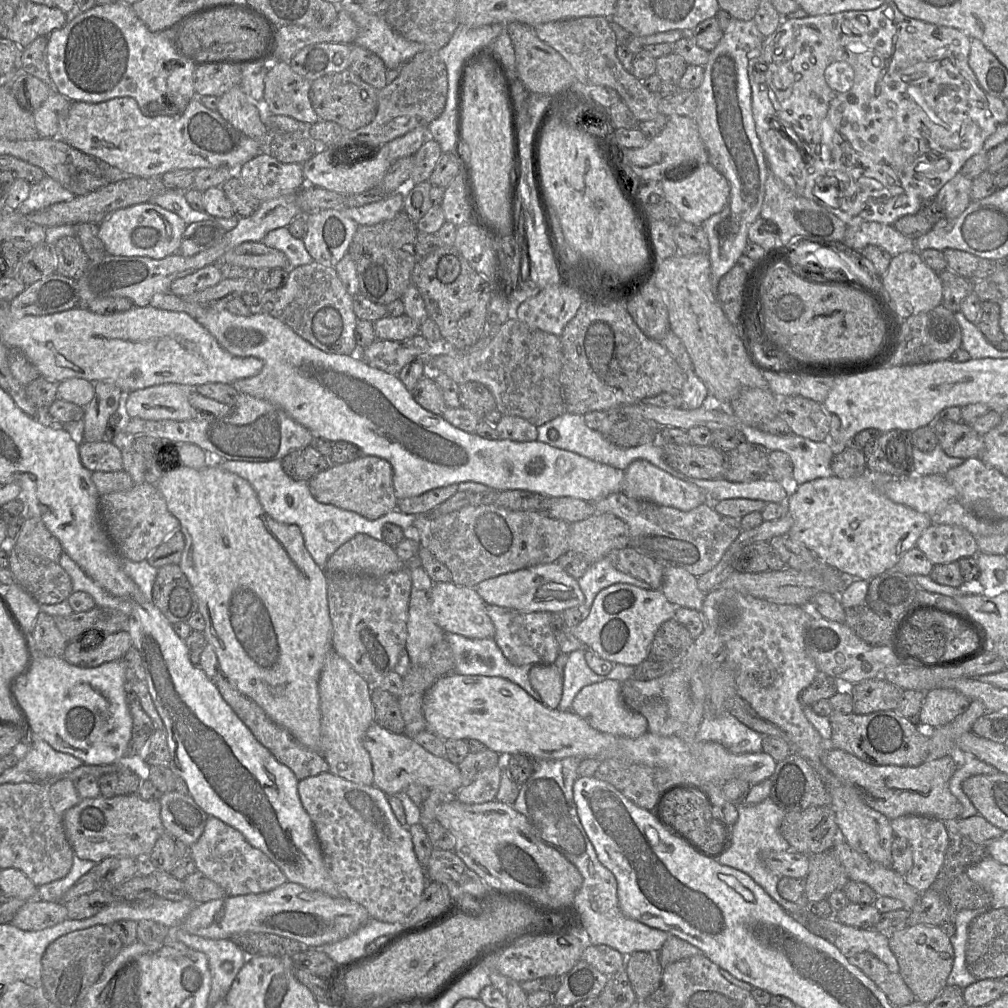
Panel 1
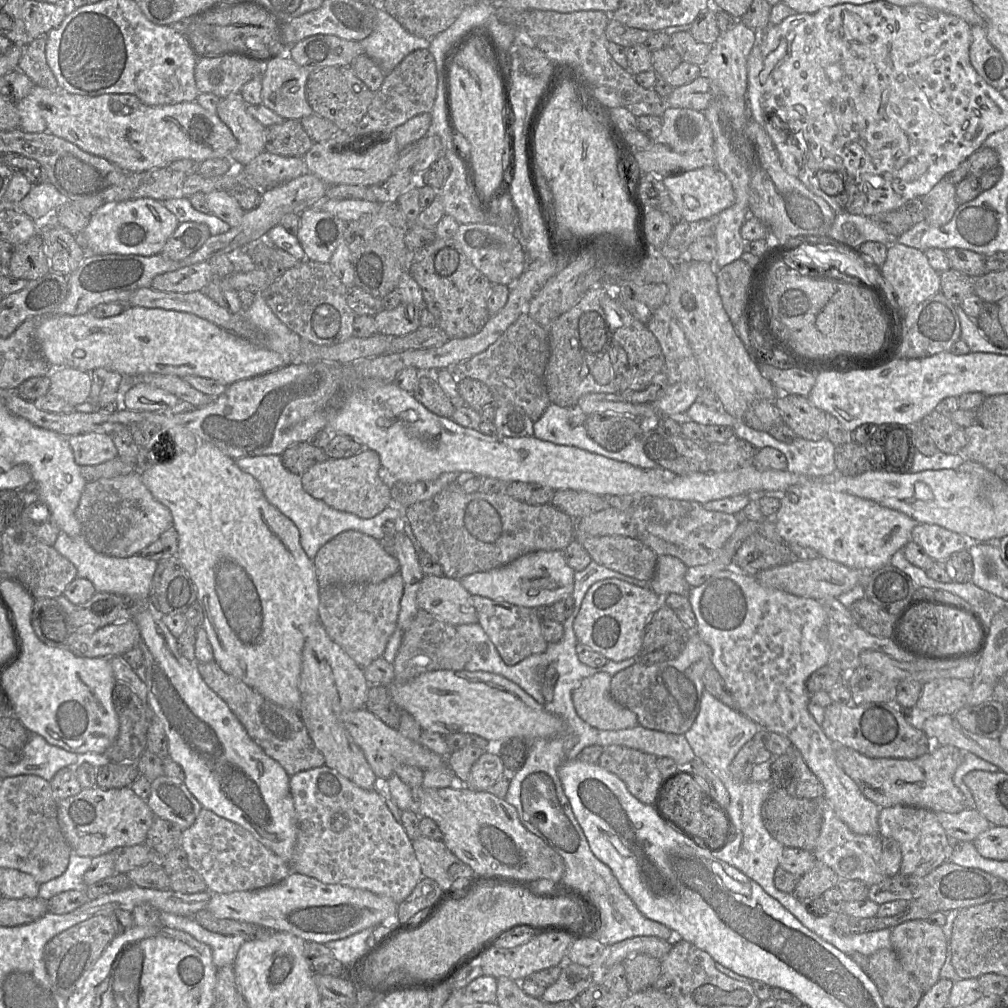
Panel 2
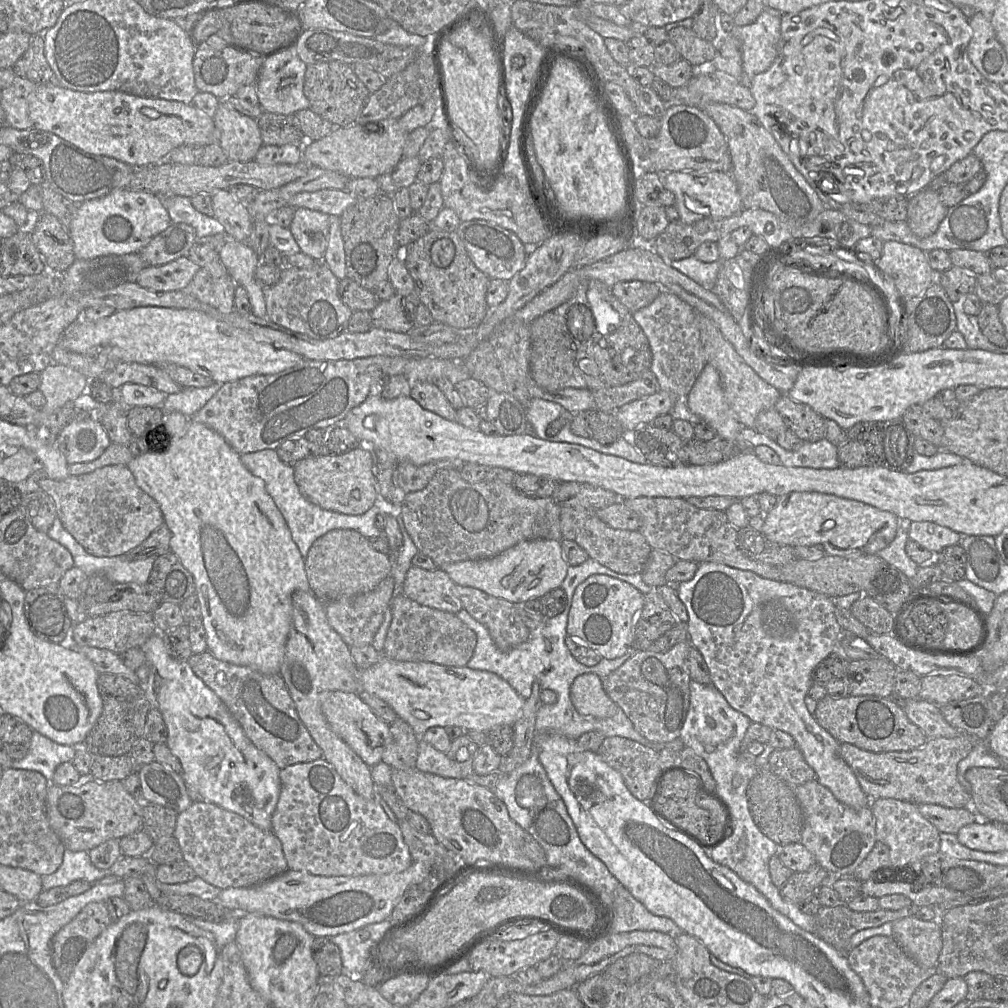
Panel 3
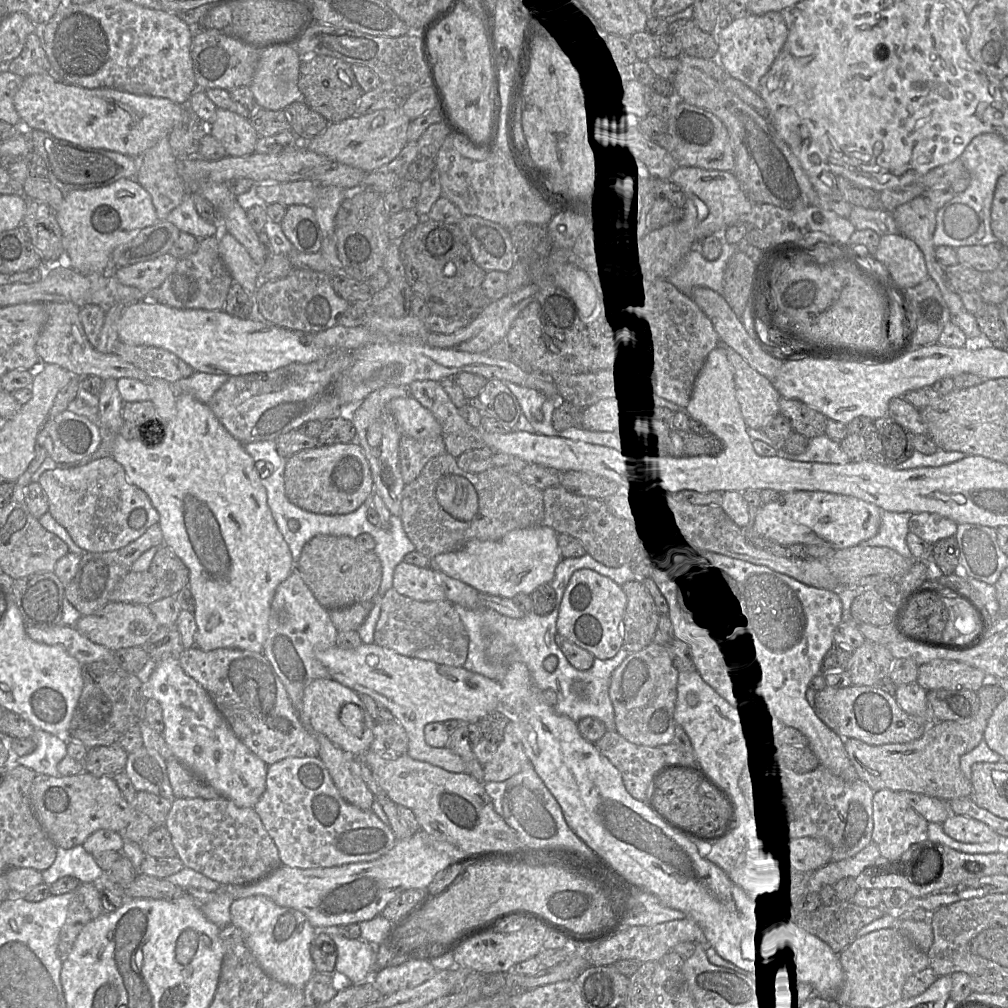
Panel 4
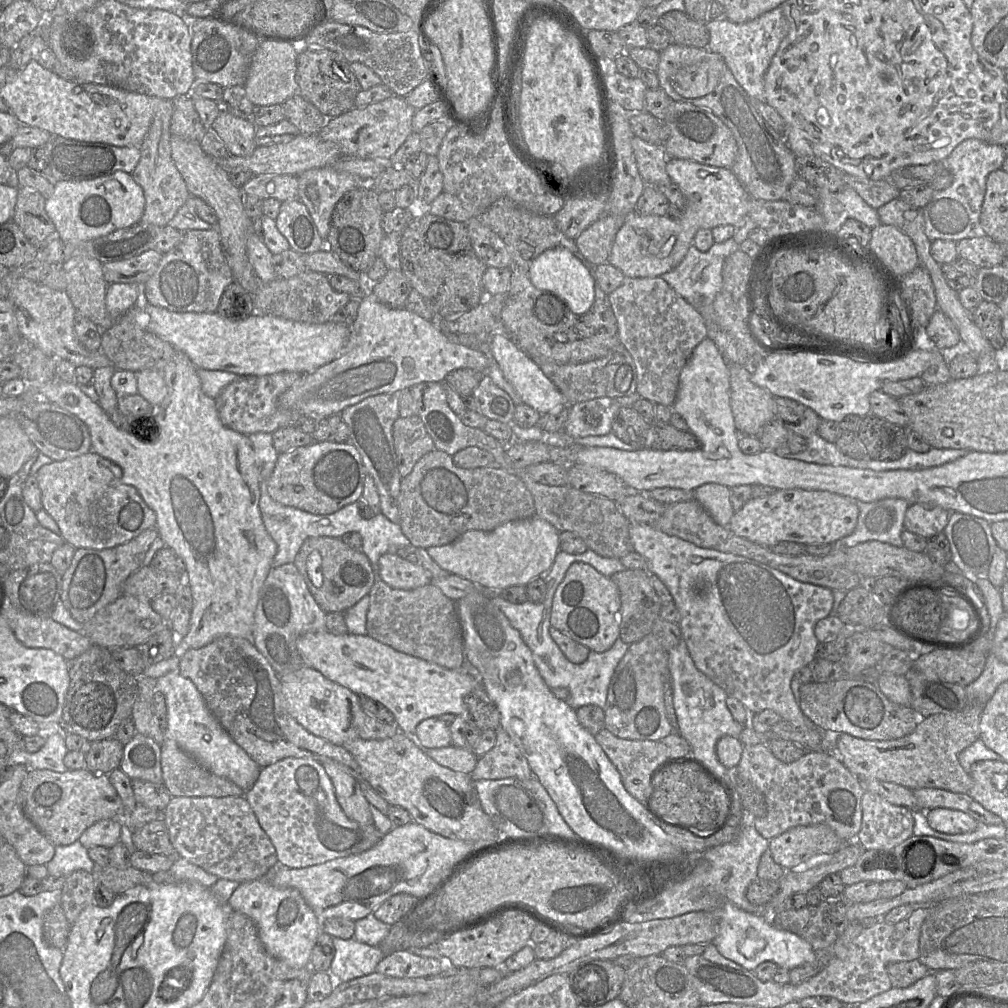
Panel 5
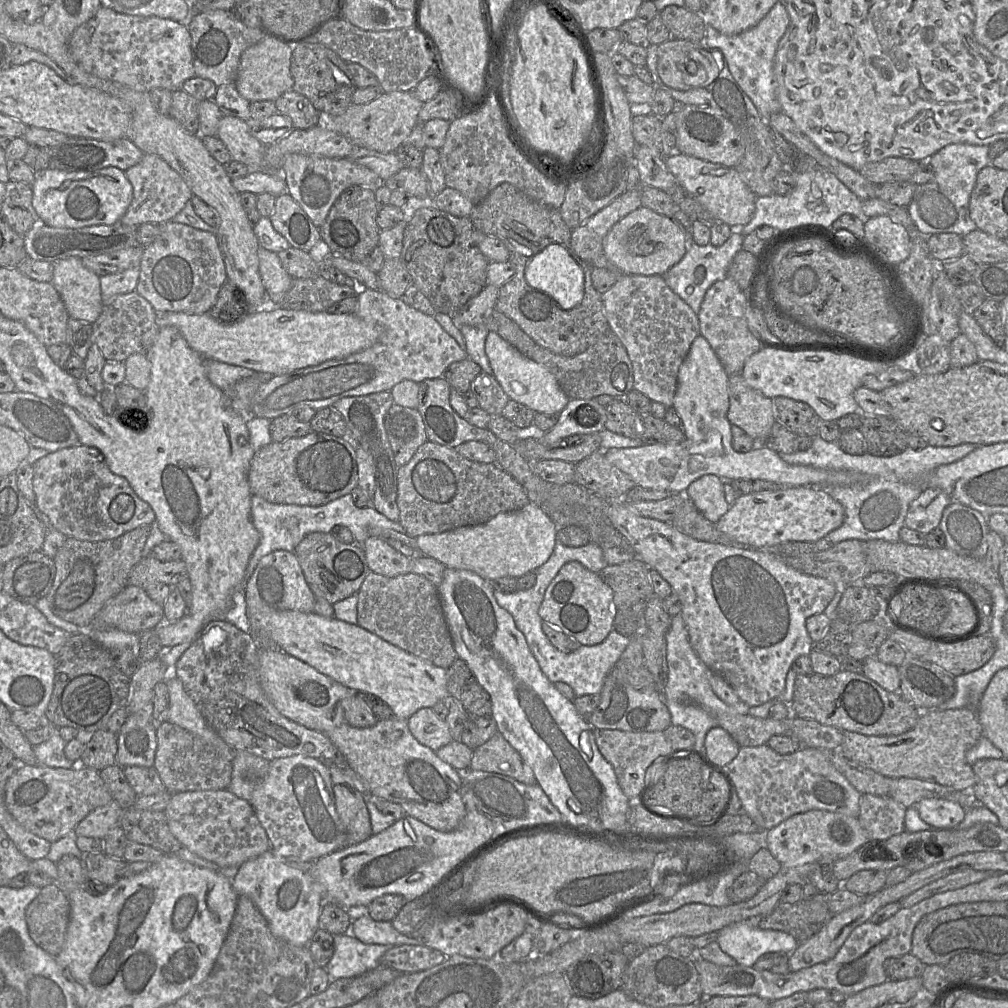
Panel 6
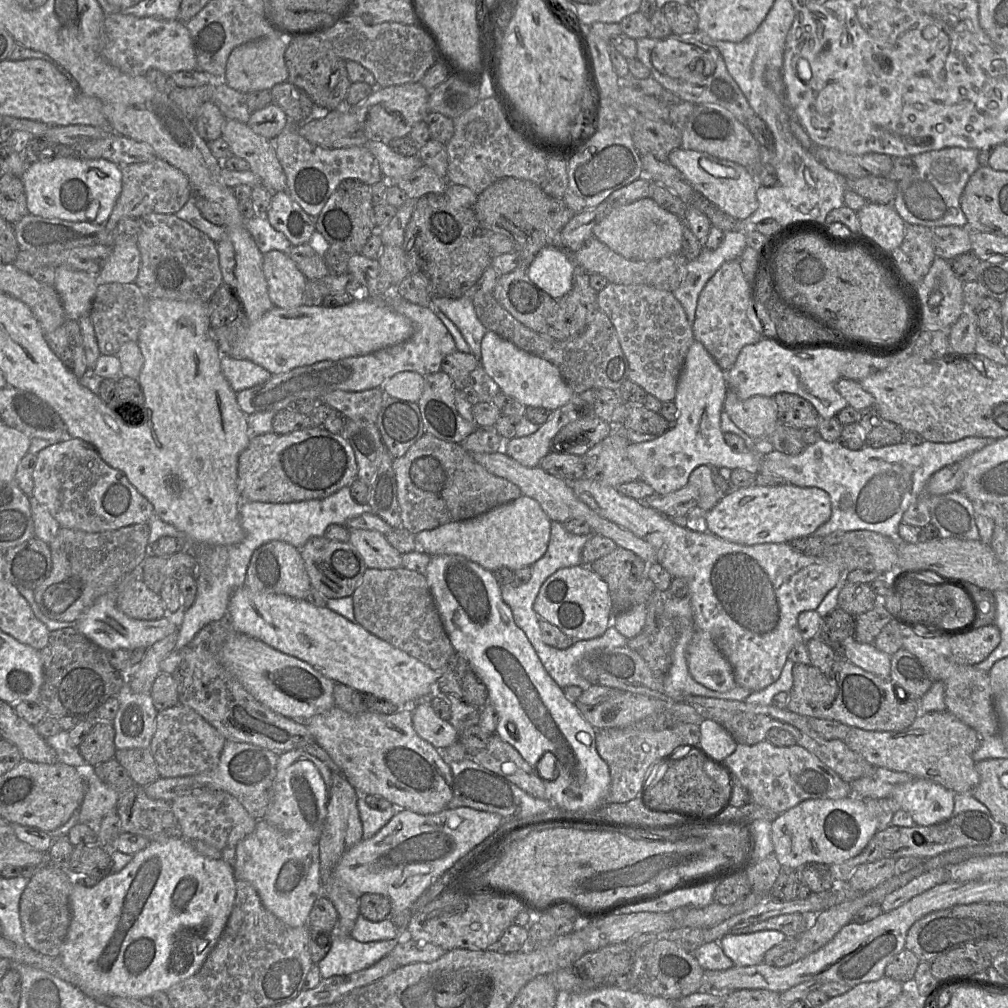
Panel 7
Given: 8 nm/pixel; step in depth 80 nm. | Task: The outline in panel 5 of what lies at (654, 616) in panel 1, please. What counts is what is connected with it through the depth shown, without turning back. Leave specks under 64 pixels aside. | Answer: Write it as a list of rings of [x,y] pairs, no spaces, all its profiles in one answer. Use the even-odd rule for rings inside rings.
[[[574,562],[557,587],[551,607],[551,626],[596,652],[610,649],[620,637],[621,598],[616,583],[584,562]]]

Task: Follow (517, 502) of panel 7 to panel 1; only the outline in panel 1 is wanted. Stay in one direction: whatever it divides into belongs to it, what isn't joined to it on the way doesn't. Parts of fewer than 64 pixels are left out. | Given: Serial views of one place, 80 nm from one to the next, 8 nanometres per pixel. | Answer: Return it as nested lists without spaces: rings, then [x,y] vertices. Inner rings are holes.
[[[556,562],[502,574],[480,582],[474,589],[486,604],[525,612],[561,613],[568,608],[578,608],[585,599],[577,580],[566,573]]]

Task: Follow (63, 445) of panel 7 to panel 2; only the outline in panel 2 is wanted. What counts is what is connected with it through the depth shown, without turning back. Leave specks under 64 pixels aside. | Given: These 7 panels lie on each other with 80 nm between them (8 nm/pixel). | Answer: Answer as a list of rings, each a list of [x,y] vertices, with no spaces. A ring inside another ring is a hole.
[[[138,471],[87,482],[76,509],[76,517],[82,528],[82,536],[96,552],[119,558],[139,555],[163,532],[173,527],[170,510],[154,498]]]

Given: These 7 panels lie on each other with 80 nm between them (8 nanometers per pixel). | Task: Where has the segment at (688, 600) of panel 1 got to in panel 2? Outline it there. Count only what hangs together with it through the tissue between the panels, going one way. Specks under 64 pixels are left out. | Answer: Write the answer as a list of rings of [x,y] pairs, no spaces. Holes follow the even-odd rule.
[[[660,555],[657,557],[654,575],[648,582],[649,587],[660,597],[670,593],[688,597],[691,586],[685,579],[687,568],[674,556]]]

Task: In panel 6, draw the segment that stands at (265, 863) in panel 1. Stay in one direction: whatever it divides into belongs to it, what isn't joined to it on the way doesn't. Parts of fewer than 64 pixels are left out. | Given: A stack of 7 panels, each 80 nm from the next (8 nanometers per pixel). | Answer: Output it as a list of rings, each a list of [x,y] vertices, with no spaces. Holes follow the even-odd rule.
[[[229,790],[172,793],[164,810],[169,829],[191,853],[215,863],[219,869],[239,867],[271,849],[269,838],[249,801]]]

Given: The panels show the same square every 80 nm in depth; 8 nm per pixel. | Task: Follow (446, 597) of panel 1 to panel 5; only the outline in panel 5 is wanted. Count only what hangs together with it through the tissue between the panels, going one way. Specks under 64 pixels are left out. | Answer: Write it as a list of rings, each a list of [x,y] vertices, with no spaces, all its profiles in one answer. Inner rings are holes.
[[[385,553],[379,558],[378,576],[390,587],[407,591],[431,584],[432,579],[423,566],[394,553]]]

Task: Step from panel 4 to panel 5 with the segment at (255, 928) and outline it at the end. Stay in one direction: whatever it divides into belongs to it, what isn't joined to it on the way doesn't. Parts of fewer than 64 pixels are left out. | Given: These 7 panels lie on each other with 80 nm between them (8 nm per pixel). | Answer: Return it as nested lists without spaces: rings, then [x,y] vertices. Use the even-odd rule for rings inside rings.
[[[265,878],[238,885],[231,895],[229,906],[249,917],[255,924],[267,952],[293,968],[310,965],[311,952],[321,933],[321,923],[299,892],[277,888]]]

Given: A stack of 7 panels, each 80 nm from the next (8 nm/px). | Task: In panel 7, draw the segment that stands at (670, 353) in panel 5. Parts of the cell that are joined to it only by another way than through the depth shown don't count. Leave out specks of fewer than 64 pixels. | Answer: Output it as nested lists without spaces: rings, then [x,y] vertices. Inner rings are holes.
[[[608,283],[597,293],[598,306],[611,321],[629,366],[629,379],[661,402],[674,401],[687,352],[694,342],[692,325],[670,291],[647,285]]]

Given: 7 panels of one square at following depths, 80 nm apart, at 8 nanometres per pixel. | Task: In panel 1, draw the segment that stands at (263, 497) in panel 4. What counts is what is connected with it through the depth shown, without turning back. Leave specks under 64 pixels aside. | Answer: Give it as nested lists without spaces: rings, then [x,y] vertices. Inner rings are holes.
[[[211,459],[210,465],[202,469],[182,465],[166,471],[157,482],[156,488],[165,498],[170,513],[179,520],[179,531],[185,537],[185,547],[179,565],[198,599],[198,611],[205,620],[204,635],[207,642],[214,648],[223,675],[241,693],[256,702],[276,724],[287,729],[304,746],[318,750],[321,732],[318,682],[326,657],[333,649],[332,624],[327,601],[326,573],[314,562],[305,548],[299,527],[278,522],[270,517],[248,481],[226,471],[219,463],[212,463]]]

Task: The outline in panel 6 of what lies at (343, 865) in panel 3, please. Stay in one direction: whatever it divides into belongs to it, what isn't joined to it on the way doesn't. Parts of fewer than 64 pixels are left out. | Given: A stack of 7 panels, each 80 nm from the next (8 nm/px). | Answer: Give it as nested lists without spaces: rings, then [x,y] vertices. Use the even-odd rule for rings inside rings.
[[[294,755],[270,761],[267,776],[253,791],[250,804],[269,838],[271,850],[281,858],[315,862],[350,845],[335,809],[328,766],[317,759]]]

